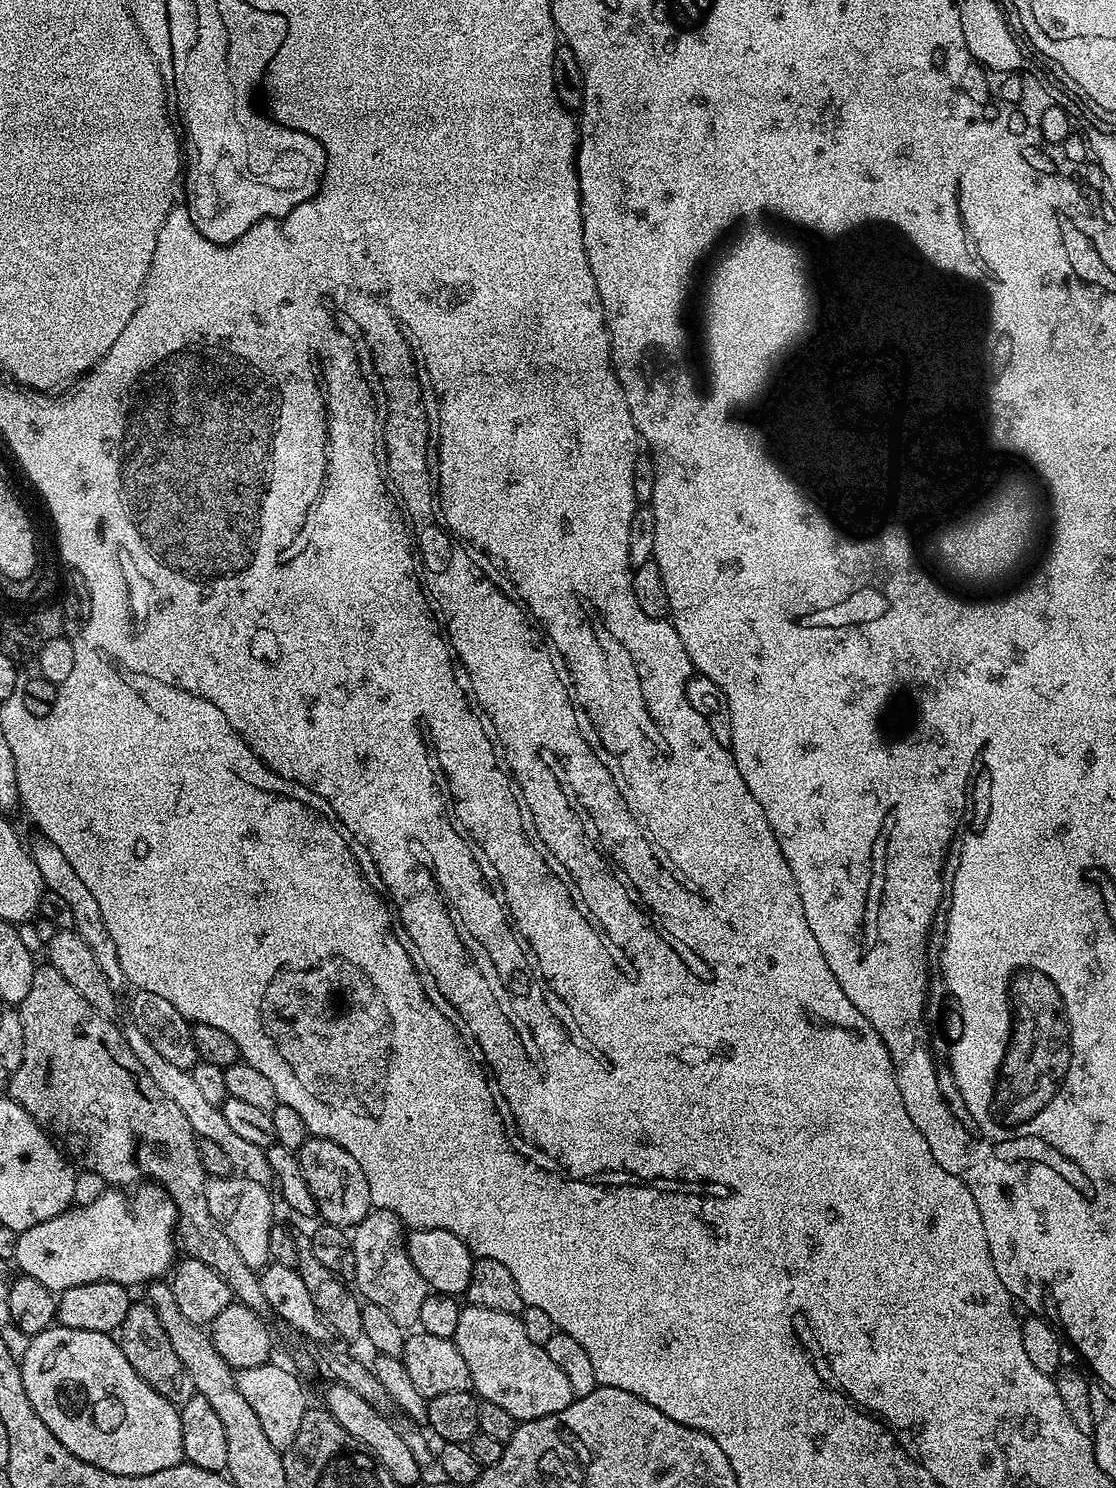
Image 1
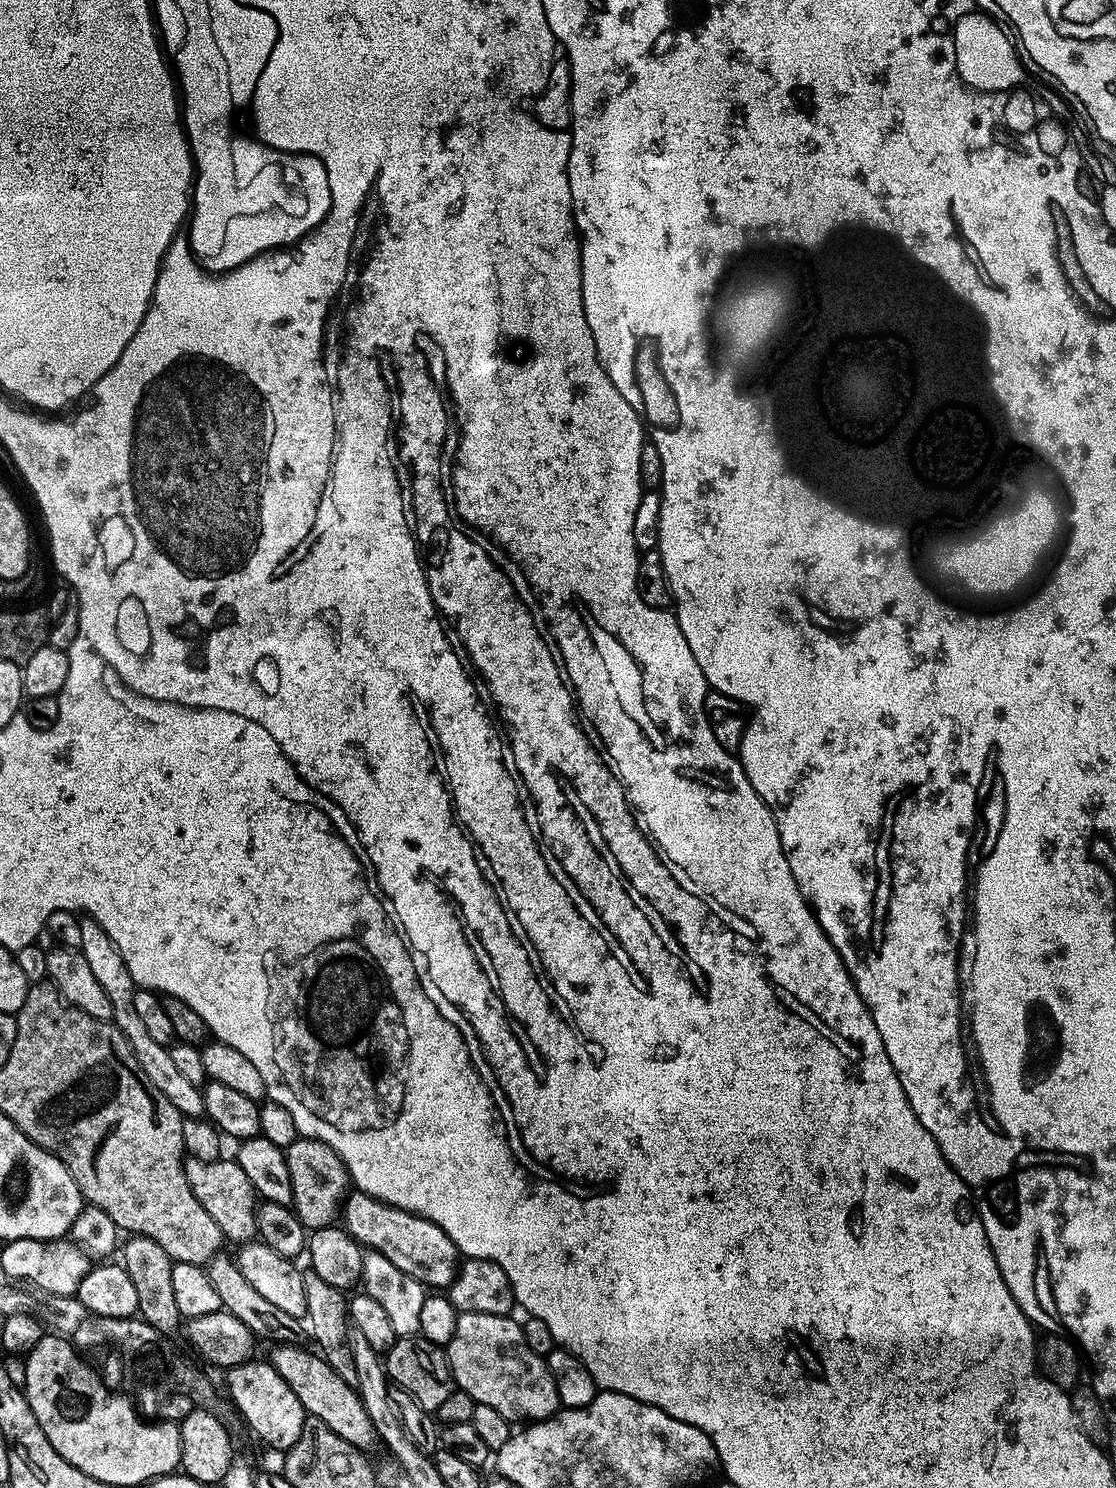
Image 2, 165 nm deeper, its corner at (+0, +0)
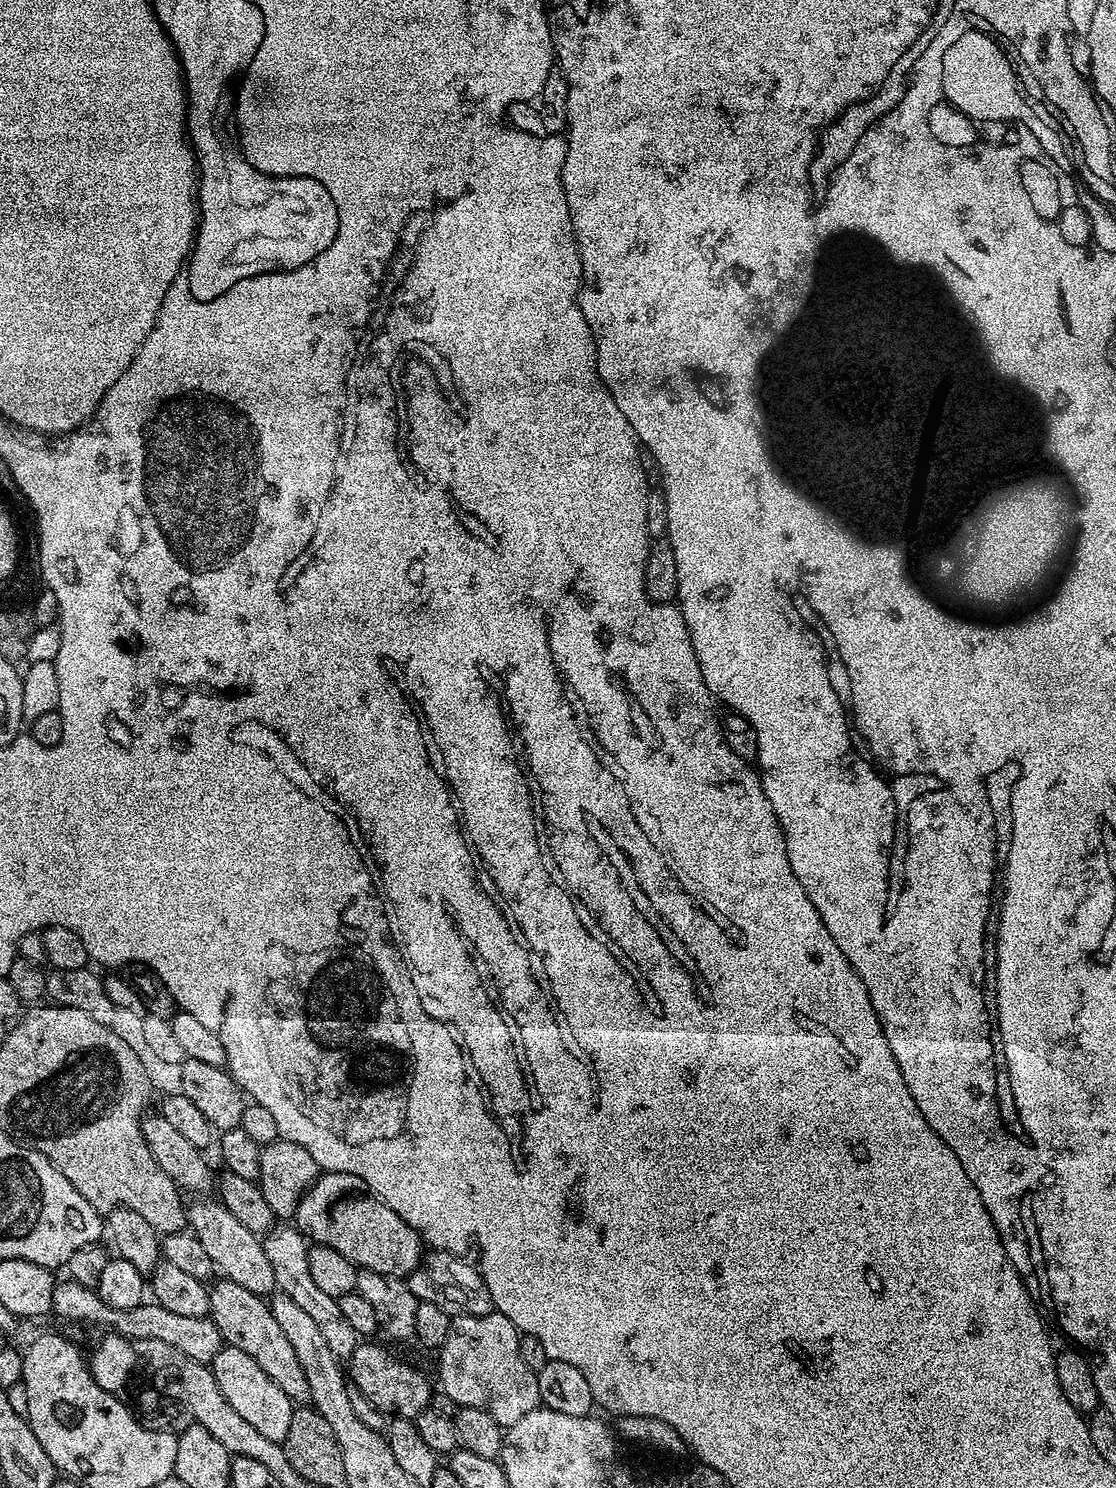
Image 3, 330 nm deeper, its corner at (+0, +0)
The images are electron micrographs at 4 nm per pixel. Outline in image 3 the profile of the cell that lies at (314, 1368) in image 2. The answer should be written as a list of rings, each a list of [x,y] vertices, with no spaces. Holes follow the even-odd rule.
[[[220,1278],[211,1285],[210,1288],[210,1306],[212,1307],[210,1319],[218,1326],[218,1330],[224,1335],[225,1345],[236,1349],[242,1349],[265,1370],[270,1378],[274,1378],[278,1386],[282,1387],[284,1393],[287,1394],[295,1403],[304,1404],[311,1399],[308,1378],[304,1372],[304,1368],[298,1358],[298,1354],[286,1333],[282,1331],[282,1326],[275,1320],[269,1301],[263,1296],[255,1296],[250,1290],[246,1290],[246,1286],[238,1286],[238,1282],[227,1278]]]

